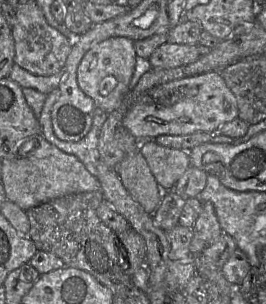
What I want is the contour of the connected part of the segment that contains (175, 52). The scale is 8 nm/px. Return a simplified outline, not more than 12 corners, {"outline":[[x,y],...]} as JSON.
{"outline":[[169,42],[148,60],[169,69],[193,63],[198,46]]}

